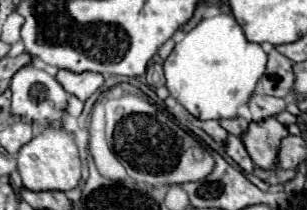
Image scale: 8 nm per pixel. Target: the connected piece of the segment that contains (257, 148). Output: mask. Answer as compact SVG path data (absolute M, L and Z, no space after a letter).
M271 117L261 123L251 123L249 131L241 137L241 141L245 143L247 153L257 167L275 169L277 147L281 147L281 139L285 139L285 135L289 135L289 131L285 131L285 125Z

